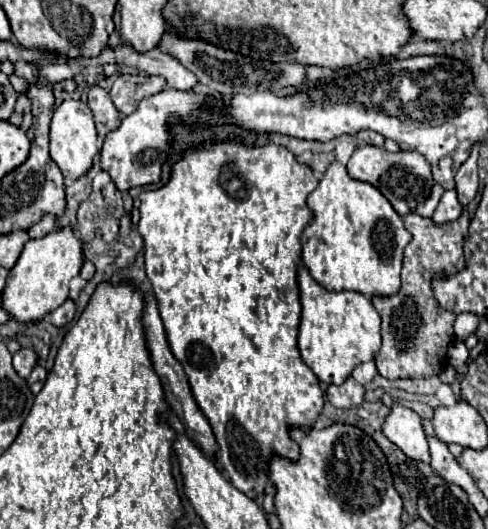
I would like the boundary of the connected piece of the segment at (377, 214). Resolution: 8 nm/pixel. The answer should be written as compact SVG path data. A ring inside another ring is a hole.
M333 161L321 177L315 191L309 193L307 205L313 211L313 221L301 235L303 265L309 269L313 279L329 291L357 291L363 295L393 295L399 291L403 249L411 241L411 233L403 227L401 215L381 195L381 191L369 183L351 179L345 165Z

